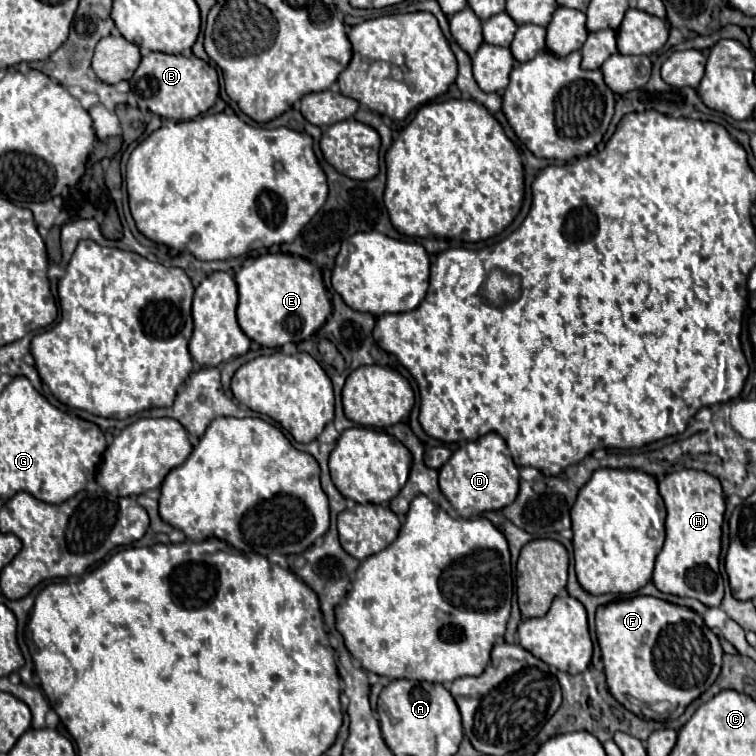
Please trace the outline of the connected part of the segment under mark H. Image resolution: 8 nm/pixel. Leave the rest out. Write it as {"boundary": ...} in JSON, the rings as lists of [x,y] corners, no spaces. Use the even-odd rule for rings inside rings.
{"boundary":[[[679,470],[667,474],[659,482],[659,494],[667,508],[665,544],[653,568],[653,584],[657,590],[689,596],[705,606],[719,606],[723,600],[723,578],[719,574],[721,526],[725,514],[725,496],[721,482],[699,470]]]}

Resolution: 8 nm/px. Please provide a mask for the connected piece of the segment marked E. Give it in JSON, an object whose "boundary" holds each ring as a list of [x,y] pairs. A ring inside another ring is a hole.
{"boundary":[[[266,253],[253,258],[235,274],[237,282],[237,322],[241,330],[261,346],[277,348],[285,342],[303,342],[323,326],[331,314],[321,268],[301,256]]]}

